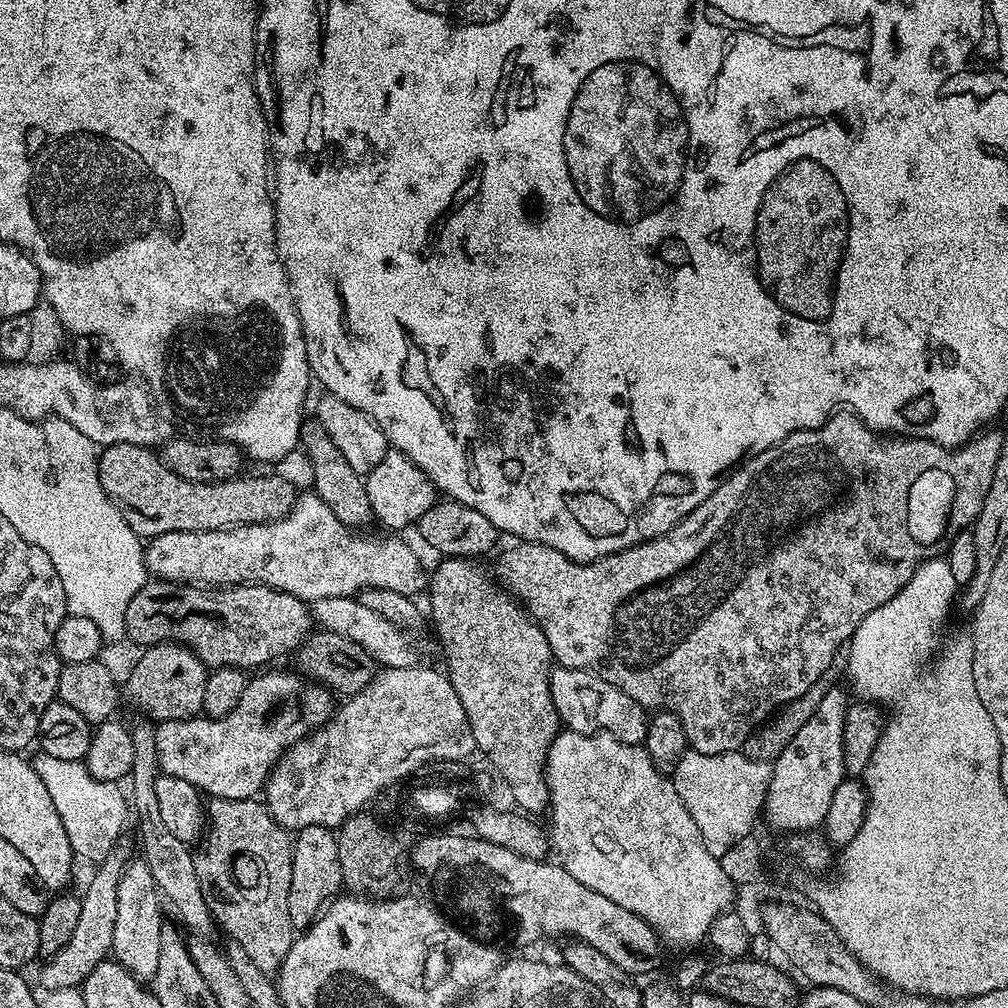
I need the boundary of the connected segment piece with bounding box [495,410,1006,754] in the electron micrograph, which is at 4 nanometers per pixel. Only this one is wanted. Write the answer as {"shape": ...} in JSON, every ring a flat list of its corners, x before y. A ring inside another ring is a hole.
{"shape":[[837,410,833,412,820,427,803,428,800,432,792,432,786,438,782,438,782,442,778,442,774,446,767,448,765,452,759,452,758,455,743,461,735,471,725,475,723,479,721,479,720,485,710,494,710,498,706,498,706,502,699,504,685,520,679,520,665,536,659,536,653,540,646,540,643,544,635,544,632,548,615,552,612,556,603,556,597,560,591,560,588,564,580,564,576,560,566,558,566,554,562,554,558,550,554,550,545,544,516,542,513,543,513,548,508,548,501,554,500,561,496,564,497,573,495,572,495,575,498,577,499,583,523,605,528,615,531,616,539,628,544,631,546,638,550,642,553,661,555,661,559,667,586,670,590,674,594,674,598,678,610,682,610,686,618,686,618,690,622,690,622,694,630,694,630,698,634,698,634,702,638,702,645,710,659,710,678,714,678,718,682,722,682,730,686,730,688,747,691,751,697,752,698,754,734,752,743,749,749,734,756,728,759,728,773,712,783,708,788,701,798,698,802,694,806,694,806,690,810,690,810,686,814,686,814,682,818,682,818,678,822,678,826,666,830,666,830,662,834,658,836,651,839,648,845,647,848,641,851,640,854,630,858,630,862,618,866,618,866,614,870,614,870,610,878,610,878,606,886,606,886,602,890,602,890,598,894,598,894,594,898,594,898,590,902,590,902,586,906,586,906,582,910,582,910,578,916,573,916,567,922,563,923,556,936,558,945,551,946,537,949,535,948,519,951,518,952,512,960,512,959,527,961,529,971,529,972,525,975,524,978,514,982,510,982,502,986,502,986,494,990,490,990,482,994,482,994,466,998,464,998,454,1002,454,1002,442,1006,438,1005,433,988,431,992,430,981,431,979,434,973,436,968,443,961,444,958,450,953,450,943,448,940,444,937,444,935,440,918,440,910,436,901,436,899,434,881,435,879,432,873,432,855,412,851,410],[912,500,916,504,920,504,924,500,924,548,920,545,919,538,912,533,912,524,908,521,908,507,911,506]]}

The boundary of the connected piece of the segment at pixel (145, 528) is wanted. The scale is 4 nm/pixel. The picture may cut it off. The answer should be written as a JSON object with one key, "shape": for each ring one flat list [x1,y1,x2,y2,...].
{"shape":[[109,444,100,452,102,490,141,538,167,532,209,532,282,519,296,505,298,491,295,486,284,476,254,475,244,474,214,484,195,484,178,478,152,448]]}

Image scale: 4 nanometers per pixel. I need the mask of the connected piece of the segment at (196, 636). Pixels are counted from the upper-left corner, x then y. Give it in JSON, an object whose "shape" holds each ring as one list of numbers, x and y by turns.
{"shape":[[159,578,149,579,147,584,142,586,142,590,138,590,138,594,134,594,134,598,130,598,130,606,126,606,126,624,124,630,127,639,133,640,139,646,151,646,153,644,187,644,188,648,197,656,204,667,211,670,214,668,239,668,241,670,249,670,248,668,259,669,261,666,268,666,271,660,276,660,279,656,295,653,296,649,308,639,313,631,314,621,309,605,298,599,294,594,289,592,279,592,276,588,271,588,265,584,234,584,231,586,193,586,191,584,174,584,171,580,161,580]]}

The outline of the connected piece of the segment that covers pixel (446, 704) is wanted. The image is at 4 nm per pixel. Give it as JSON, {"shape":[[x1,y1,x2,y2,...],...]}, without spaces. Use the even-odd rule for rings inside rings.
{"shape":[[381,667,372,677,372,681,366,685,358,694,347,697,343,701,344,705,339,705,338,711,332,719,322,728,299,740,294,746,290,746,284,752,282,759,276,762,272,768,272,773,268,776,268,783,265,784,262,793,263,803,266,805,268,813,278,821,283,828,289,830,299,830,306,826,322,826,323,828,339,829,344,821,351,816,357,815,361,811,363,804,368,804,372,799,381,795,378,788,380,784,388,780,406,778,413,775,423,764,428,764,431,760,464,760,471,752,477,751,474,742,474,734,470,730,470,722,466,718,466,710,462,710,462,702,458,702,458,694,454,694,454,686,448,681,447,675,443,671,435,672,432,668,385,668]]}

